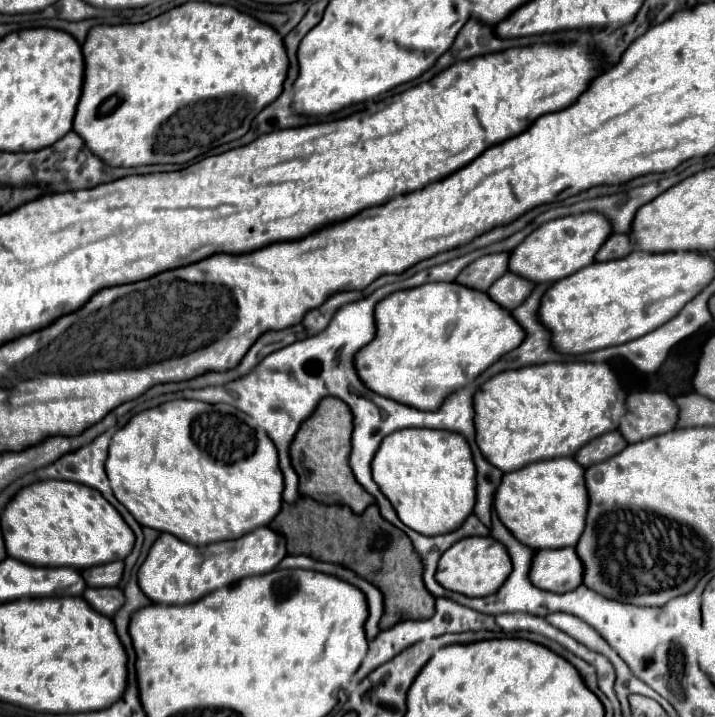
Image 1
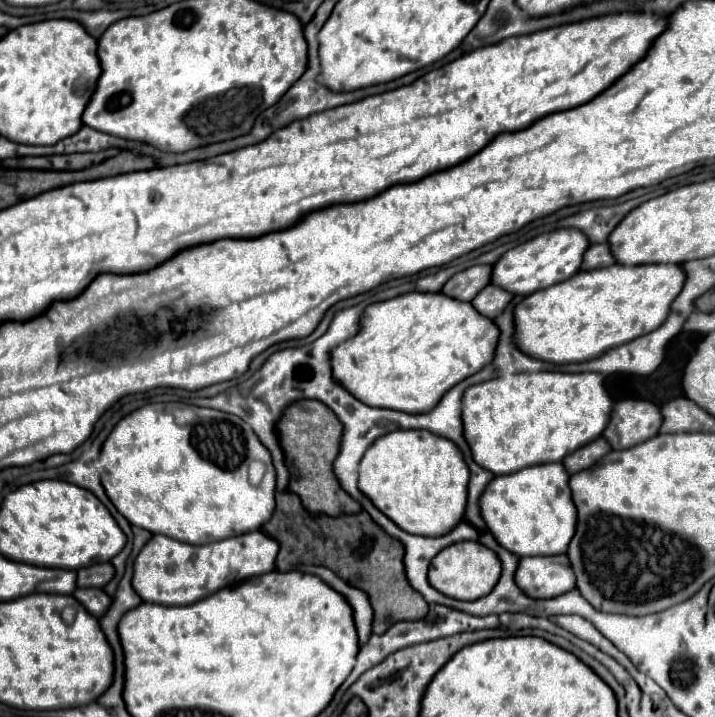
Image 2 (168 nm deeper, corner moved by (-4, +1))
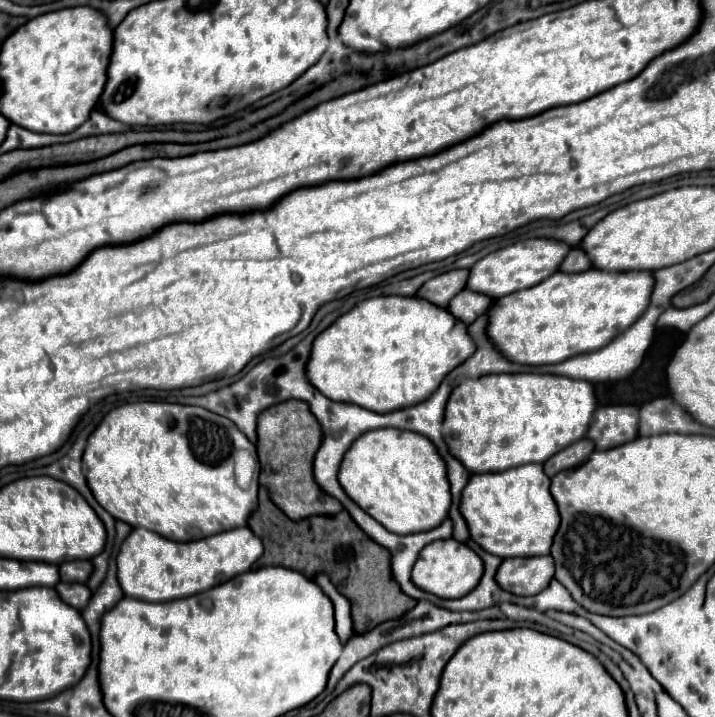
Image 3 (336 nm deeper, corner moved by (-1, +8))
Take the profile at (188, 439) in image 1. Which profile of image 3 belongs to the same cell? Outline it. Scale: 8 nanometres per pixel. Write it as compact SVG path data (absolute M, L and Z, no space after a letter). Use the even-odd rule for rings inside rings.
M154 401L126 403L112 409L98 427L90 433L82 465L86 483L92 489L94 499L114 517L132 527L144 527L156 531L172 541L194 541L220 531L244 527L248 515L258 505L258 475L252 479L248 491L242 491L234 479L234 449L256 451L238 427L224 417L210 413L202 407L168 405Z

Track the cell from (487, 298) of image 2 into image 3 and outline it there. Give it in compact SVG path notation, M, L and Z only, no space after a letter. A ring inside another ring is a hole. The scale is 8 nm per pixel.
M464 289L464 291L460 291L460 295L452 297L452 303L448 303L446 309L458 321L468 325L468 323L476 321L488 307L490 307L490 297Z

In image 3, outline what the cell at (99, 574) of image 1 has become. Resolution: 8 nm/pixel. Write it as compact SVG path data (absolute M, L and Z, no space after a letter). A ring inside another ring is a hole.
M72 561L72 563L60 563L60 579L66 583L86 583L86 579L92 573L90 561Z

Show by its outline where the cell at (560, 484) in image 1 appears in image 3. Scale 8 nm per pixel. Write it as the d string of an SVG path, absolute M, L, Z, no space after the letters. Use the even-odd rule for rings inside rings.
M540 463L520 465L502 473L482 473L472 475L468 485L462 489L460 513L468 525L470 539L478 543L484 551L508 559L508 557L530 557L530 555L548 555L556 529L560 525L560 515L556 511L556 503L550 495L550 479L544 475Z

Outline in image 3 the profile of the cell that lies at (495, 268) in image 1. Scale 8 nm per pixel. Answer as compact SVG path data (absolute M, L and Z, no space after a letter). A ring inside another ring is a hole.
M454 269L454 271L442 273L442 275L426 281L416 291L416 297L430 301L438 307L446 307L448 301L452 299L452 295L456 295L458 291L462 291L466 287L466 279L468 279L468 269Z

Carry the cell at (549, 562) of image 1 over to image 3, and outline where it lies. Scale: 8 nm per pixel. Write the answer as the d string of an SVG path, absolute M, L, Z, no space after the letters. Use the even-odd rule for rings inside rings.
M528 557L528 559L504 559L496 571L496 583L500 589L514 595L536 595L548 587L554 577L552 557Z

